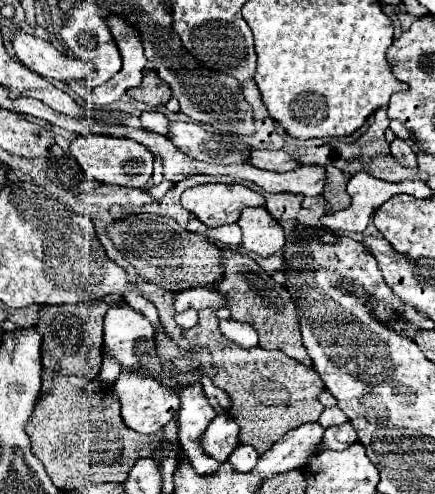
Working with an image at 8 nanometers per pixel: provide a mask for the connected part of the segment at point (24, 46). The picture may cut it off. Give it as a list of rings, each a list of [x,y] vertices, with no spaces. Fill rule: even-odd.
[[[17,30],[15,36],[11,38],[11,44],[17,60],[21,60],[21,64],[35,74],[59,82],[73,82],[73,80],[81,82],[93,78],[95,72],[93,64],[61,54],[51,42],[45,42],[41,38]]]

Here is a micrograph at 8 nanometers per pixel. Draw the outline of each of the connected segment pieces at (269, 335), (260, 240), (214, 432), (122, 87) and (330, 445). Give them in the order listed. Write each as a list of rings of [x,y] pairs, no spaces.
[[[223,250],[223,264],[225,264],[225,278],[215,286],[227,298],[227,308],[231,310],[231,316],[239,322],[251,324],[257,330],[261,348],[281,350],[289,358],[295,358],[297,362],[311,366],[311,358],[301,342],[297,308],[289,292],[283,286],[279,286],[267,272],[263,272],[253,258],[241,256],[235,250]]]
[[[245,208],[237,224],[243,230],[241,246],[261,258],[275,254],[285,244],[281,224],[265,208]]]
[[[219,414],[203,436],[203,450],[215,460],[225,462],[239,446],[239,426],[229,414]]]
[[[107,16],[111,34],[119,46],[123,68],[103,86],[97,86],[91,90],[91,102],[97,106],[107,106],[117,102],[129,88],[137,88],[143,80],[143,68],[145,68],[145,54],[139,40],[139,34],[121,18],[121,16]]]
[[[345,422],[341,426],[331,426],[331,428],[325,430],[325,436],[323,436],[317,452],[323,452],[323,450],[345,450],[353,442],[357,442],[355,428],[351,426],[351,422]]]

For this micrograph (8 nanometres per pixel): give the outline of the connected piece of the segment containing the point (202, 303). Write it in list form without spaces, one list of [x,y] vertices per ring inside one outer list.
[[[211,286],[211,288],[191,288],[191,292],[175,294],[175,312],[183,312],[183,310],[189,310],[189,308],[219,310],[219,308],[225,308],[225,298],[221,296],[221,292],[217,292],[215,286]]]

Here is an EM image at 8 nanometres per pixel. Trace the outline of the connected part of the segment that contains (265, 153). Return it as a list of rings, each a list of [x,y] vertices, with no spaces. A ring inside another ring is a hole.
[[[251,150],[247,162],[255,168],[275,170],[275,172],[287,172],[299,166],[287,152],[271,152],[271,150]]]

